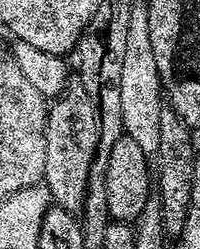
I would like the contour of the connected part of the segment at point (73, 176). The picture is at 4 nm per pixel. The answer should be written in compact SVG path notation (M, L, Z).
M72 81L64 92L50 103L47 112L47 143L43 182L54 205L72 212L84 209L87 201L89 168L95 159L99 143L99 108L95 95L81 83Z

